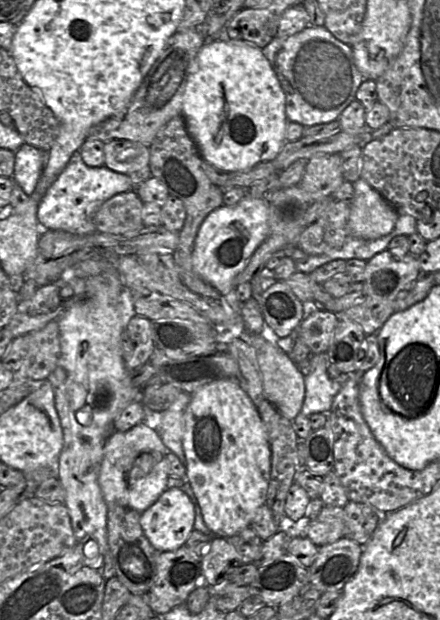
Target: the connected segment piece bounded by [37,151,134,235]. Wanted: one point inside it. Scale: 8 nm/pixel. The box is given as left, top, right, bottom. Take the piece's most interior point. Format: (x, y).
(71, 201)

